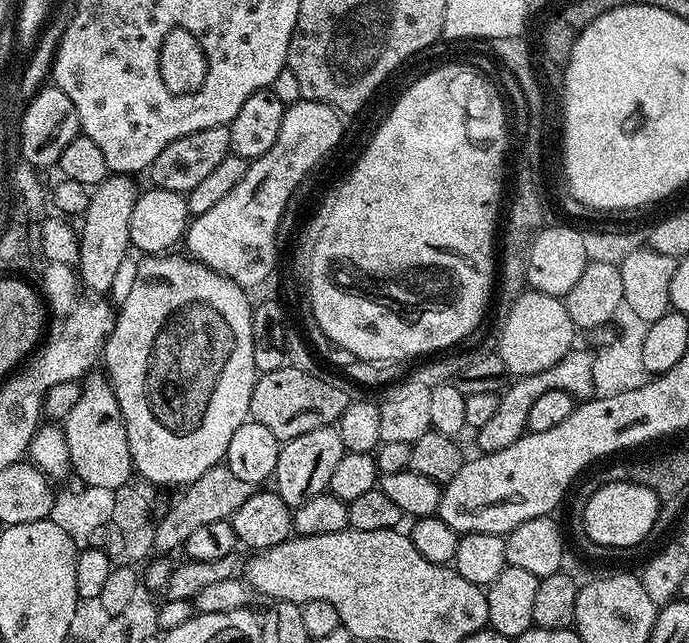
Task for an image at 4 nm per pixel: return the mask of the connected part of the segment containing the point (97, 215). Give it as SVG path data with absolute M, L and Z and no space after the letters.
M110 174L103 182L95 185L91 189L88 197L88 209L82 213L82 228L80 227L79 233L79 254L76 268L80 281L85 289L90 288L91 293L104 294L102 292L110 289L126 258L126 252L130 250L131 244L129 242L129 224L130 224L130 213L134 211L134 202L138 195L138 187L131 175L128 174Z

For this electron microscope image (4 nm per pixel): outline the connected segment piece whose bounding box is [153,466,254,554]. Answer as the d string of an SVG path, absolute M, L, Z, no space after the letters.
M217 466L206 470L202 478L198 478L192 484L183 489L184 492L177 498L176 504L168 508L164 517L155 521L156 533L153 542L155 551L160 554L172 554L172 551L183 549L186 538L198 530L198 526L206 526L206 522L218 522L226 520L250 498L254 491L253 485L242 482L242 478L234 478L232 471L227 466Z

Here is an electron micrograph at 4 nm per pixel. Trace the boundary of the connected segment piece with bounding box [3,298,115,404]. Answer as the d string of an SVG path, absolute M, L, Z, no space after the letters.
M102 298L90 299L94 300L81 299L77 301L74 310L72 310L70 315L66 316L61 323L63 326L59 338L54 339L52 344L41 352L40 357L38 357L38 354L27 367L17 371L3 381L8 390L30 390L30 392L34 394L36 401L42 404L44 397L52 386L56 386L56 384L60 382L79 381L99 363L99 360L103 357L105 342L108 340L108 336L112 332L115 324L115 311L113 307L112 309L110 308L108 303L102 301L104 300Z

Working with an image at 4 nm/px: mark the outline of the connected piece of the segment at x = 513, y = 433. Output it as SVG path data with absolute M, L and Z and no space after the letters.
M588 350L583 351L567 352L557 364L550 366L550 370L542 370L538 374L513 379L503 389L496 413L486 421L486 426L475 429L476 444L480 447L477 449L481 453L497 452L498 450L506 450L506 446L518 442L518 438L525 435L530 406L534 406L534 401L537 398L542 398L542 394L546 394L550 390L562 390L577 398L591 397L593 395L591 376L593 353Z

